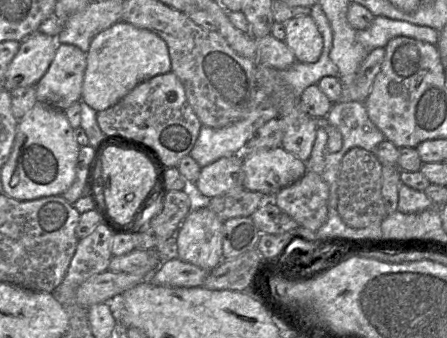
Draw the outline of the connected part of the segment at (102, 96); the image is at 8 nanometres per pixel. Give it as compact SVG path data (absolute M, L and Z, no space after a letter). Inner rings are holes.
M123 21L95 35L86 56L81 100L96 112L118 103L139 83L171 72L166 43L155 33Z

